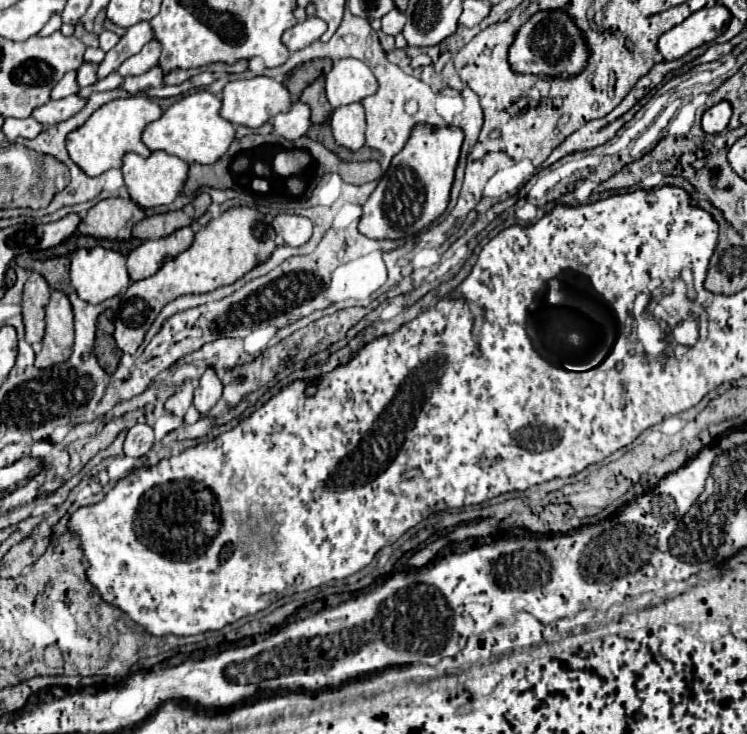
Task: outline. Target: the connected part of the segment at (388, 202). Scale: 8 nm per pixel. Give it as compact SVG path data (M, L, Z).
M417 125L403 151L393 157L391 167L363 205L359 231L369 239L407 239L439 219L449 205L461 143L463 131L457 127L433 129Z

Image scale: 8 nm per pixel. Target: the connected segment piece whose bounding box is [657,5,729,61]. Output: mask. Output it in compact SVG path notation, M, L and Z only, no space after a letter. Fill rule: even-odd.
M723 5L703 7L661 35L657 45L659 53L665 57L665 61L679 59L691 49L717 39L725 31L725 25L729 25L729 9Z

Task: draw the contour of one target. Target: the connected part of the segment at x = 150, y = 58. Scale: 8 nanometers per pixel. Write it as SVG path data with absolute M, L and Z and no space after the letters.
M153 39L153 41L147 43L137 55L129 57L129 59L119 67L119 73L121 73L123 77L141 75L141 73L145 73L145 71L149 71L151 67L157 65L159 55L161 55L161 45Z

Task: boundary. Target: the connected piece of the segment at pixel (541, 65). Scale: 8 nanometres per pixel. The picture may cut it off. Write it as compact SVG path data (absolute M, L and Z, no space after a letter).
M541 11L535 13L513 39L509 47L509 65L517 75L545 75L545 77L575 77L579 75L591 57L589 45L565 11Z

